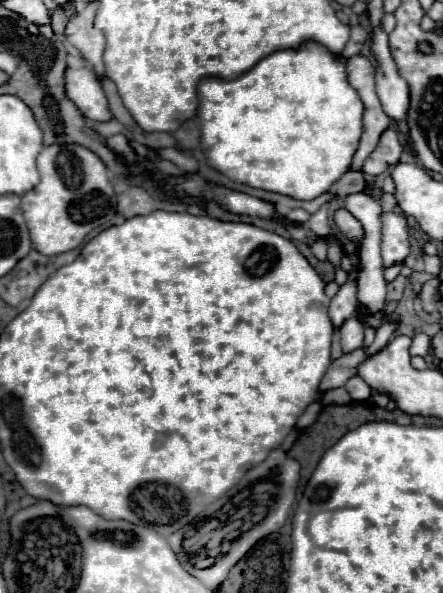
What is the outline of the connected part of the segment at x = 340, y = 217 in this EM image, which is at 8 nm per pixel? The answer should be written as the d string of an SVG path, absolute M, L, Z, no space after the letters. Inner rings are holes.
M347 208L335 210L333 220L335 220L335 226L339 228L341 236L343 236L345 240L353 242L353 244L355 244L355 254L359 254L361 240L363 240L363 236L365 236L363 226L359 224L359 220L355 220L355 216L351 216L351 212L347 212Z

